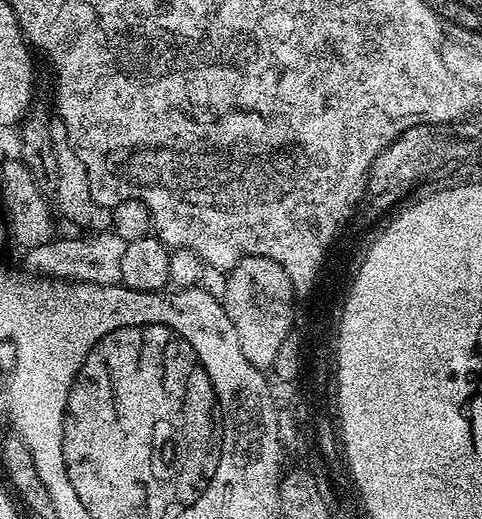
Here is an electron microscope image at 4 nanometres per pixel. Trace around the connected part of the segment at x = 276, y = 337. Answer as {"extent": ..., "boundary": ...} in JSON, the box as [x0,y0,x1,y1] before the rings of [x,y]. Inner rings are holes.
{"extent":[220,256,296,369],"boundary":[[[249,256],[236,262],[236,266],[229,269],[225,276],[226,285],[220,291],[222,309],[236,330],[236,338],[240,338],[244,358],[248,358],[248,362],[257,368],[273,369],[276,354],[280,354],[280,346],[296,324],[293,282],[288,274],[284,274],[284,266],[280,266],[280,262],[272,262],[272,258],[263,256]]]}

